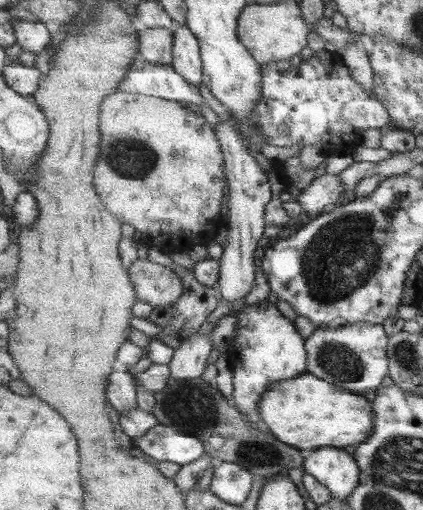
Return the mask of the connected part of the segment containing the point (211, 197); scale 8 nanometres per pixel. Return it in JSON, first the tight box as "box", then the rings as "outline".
{"box":[95,92,229,254],"outline":[[[115,92],[104,99],[104,108],[100,116],[100,132],[104,132],[102,142],[100,142],[100,160],[96,163],[95,168],[95,187],[100,192],[100,198],[104,201],[107,209],[116,214],[124,223],[134,224],[133,228],[139,232],[141,239],[147,241],[152,247],[164,251],[166,254],[172,252],[185,252],[192,250],[196,244],[204,247],[210,246],[214,236],[218,234],[218,229],[224,224],[224,218],[220,215],[222,200],[224,200],[224,190],[229,186],[227,173],[225,172],[225,158],[223,149],[220,146],[219,137],[216,136],[215,128],[212,128],[203,116],[198,116],[190,109],[185,109],[182,103],[171,101],[155,96],[144,96],[144,94],[126,94],[126,92]]]}

